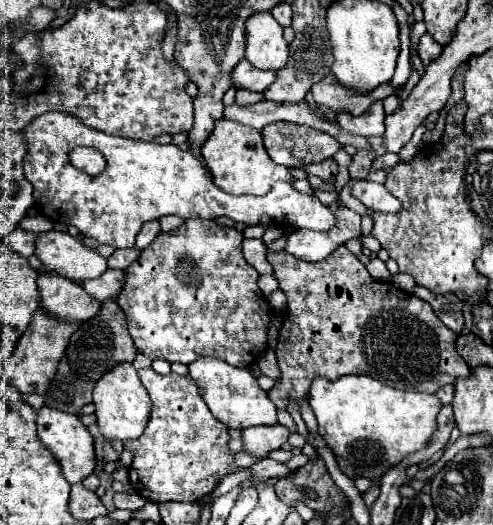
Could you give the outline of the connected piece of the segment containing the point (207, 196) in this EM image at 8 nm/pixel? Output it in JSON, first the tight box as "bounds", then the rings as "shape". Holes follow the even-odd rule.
{"bounds":[25,113,335,247],"shape":[[[47,113],[33,119],[25,129],[25,137],[29,143],[29,151],[25,155],[25,177],[33,185],[33,195],[43,211],[51,221],[63,221],[67,225],[77,227],[85,237],[95,239],[99,245],[111,245],[111,247],[135,247],[135,235],[143,227],[143,223],[151,219],[159,219],[163,215],[177,215],[183,219],[199,217],[199,219],[217,219],[217,217],[231,217],[237,223],[257,225],[261,215],[267,215],[271,221],[279,225],[289,225],[295,229],[315,229],[315,231],[327,231],[335,225],[335,215],[329,207],[321,205],[321,201],[313,195],[297,193],[291,183],[275,183],[273,191],[255,197],[255,195],[229,195],[221,191],[211,179],[207,179],[205,169],[201,161],[197,161],[189,151],[179,149],[177,145],[159,145],[159,143],[147,143],[147,141],[133,141],[133,139],[117,139],[113,135],[103,135],[75,119],[73,115],[59,115],[59,113]],[[75,147],[95,147],[103,153],[107,167],[103,173],[91,177],[85,171],[77,171],[67,155]]]}

